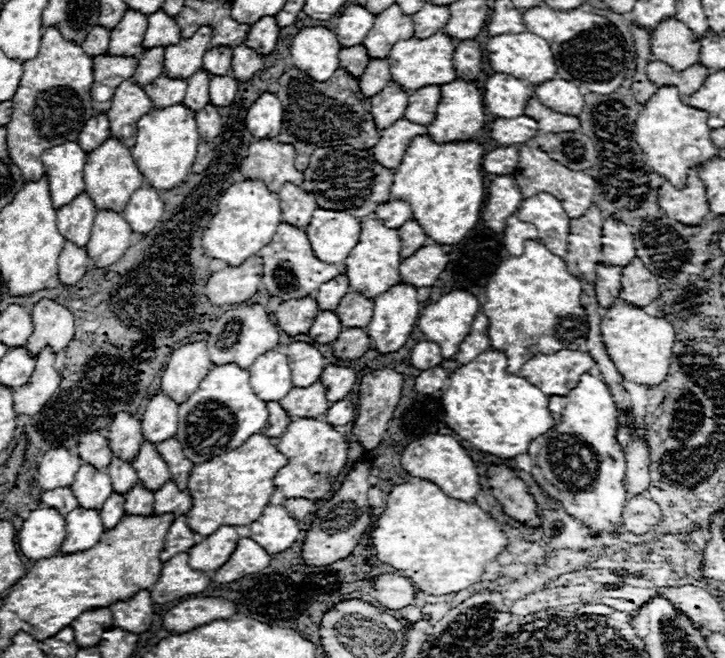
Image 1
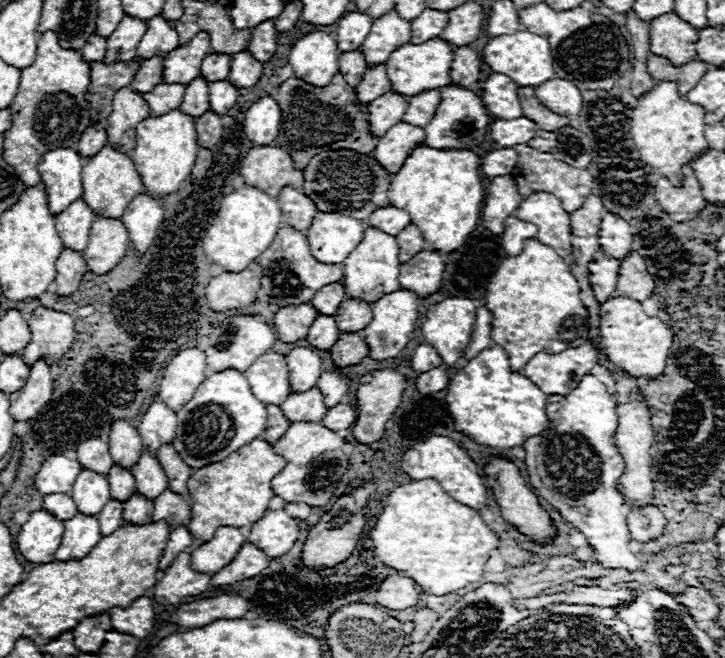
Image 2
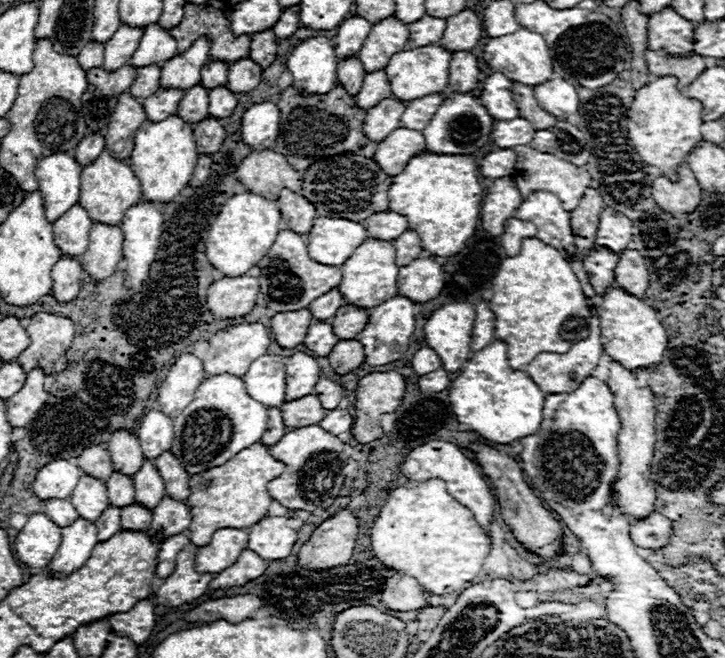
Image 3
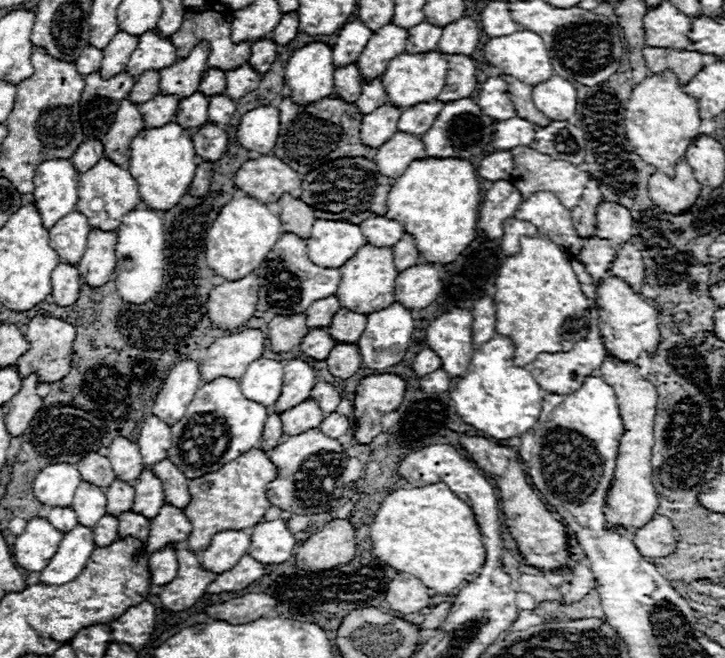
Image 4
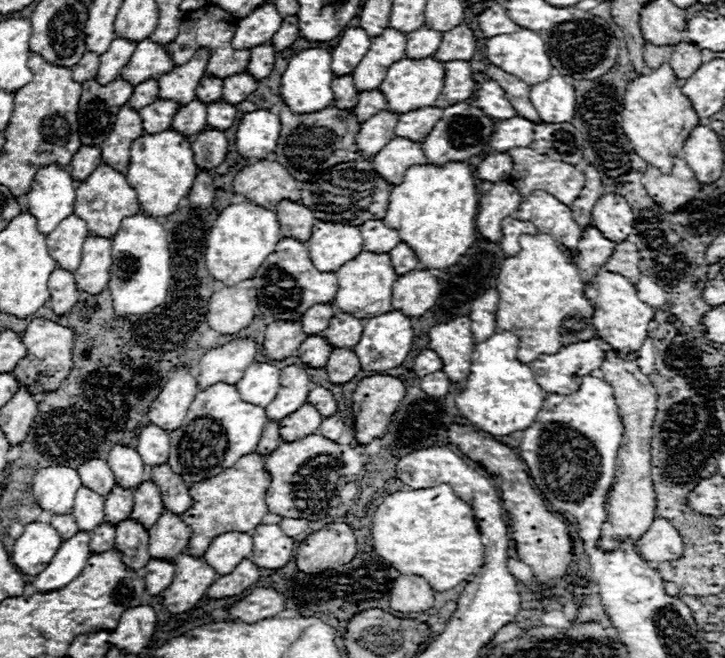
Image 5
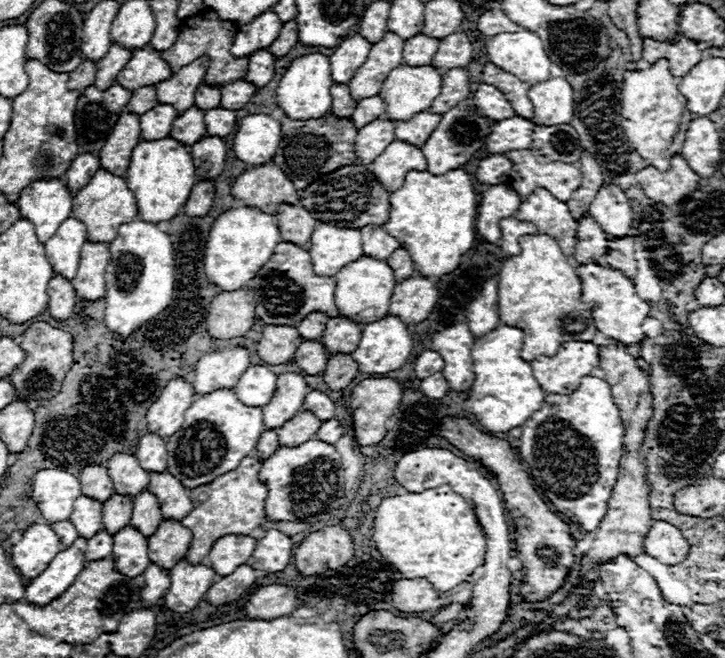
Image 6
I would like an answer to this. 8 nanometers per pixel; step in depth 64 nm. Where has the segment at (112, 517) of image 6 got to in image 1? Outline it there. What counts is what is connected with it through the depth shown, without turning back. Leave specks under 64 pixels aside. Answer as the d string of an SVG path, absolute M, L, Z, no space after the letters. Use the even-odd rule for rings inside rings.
M114 458L112 464L106 468L110 480L112 480L112 488L118 494L126 494L134 484L138 484L138 476L134 472L134 468L128 462L122 462L120 458Z

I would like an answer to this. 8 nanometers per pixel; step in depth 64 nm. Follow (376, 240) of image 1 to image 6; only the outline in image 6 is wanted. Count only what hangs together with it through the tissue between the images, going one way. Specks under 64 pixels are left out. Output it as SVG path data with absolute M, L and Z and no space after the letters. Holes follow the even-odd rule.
M362 256L360 260L344 266L336 274L336 308L340 316L354 320L356 324L370 324L388 316L390 296L396 286L394 272L388 268L384 260L372 260L370 256Z

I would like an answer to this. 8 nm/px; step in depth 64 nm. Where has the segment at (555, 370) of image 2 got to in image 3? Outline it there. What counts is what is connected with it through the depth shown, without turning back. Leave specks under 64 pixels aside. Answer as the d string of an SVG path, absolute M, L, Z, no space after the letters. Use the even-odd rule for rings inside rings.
M592 305L590 308L590 336L586 340L580 340L578 344L574 344L566 354L552 354L552 352L542 352L538 354L524 370L532 376L532 380L536 380L538 388L544 394L552 394L552 392L574 392L584 378L588 378L588 374L592 374L592 370L598 366L600 356L602 356L602 342L600 342L600 326L597 314L597 306Z

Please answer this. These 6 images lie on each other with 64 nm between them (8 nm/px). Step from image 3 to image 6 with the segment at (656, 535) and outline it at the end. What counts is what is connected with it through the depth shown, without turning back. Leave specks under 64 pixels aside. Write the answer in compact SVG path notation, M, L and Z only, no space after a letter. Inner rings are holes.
M658 520L644 538L644 550L662 564L680 564L686 560L690 544L676 526Z

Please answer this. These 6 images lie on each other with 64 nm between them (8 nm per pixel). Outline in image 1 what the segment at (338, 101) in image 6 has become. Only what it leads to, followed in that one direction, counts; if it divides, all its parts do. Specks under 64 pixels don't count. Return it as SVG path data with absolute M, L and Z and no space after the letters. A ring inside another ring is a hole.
M362 44L356 46L356 48L342 48L340 54L338 54L338 58L340 58L340 66L342 66L348 74L352 74L352 76L356 76L356 78L362 76L364 68L366 68L368 62L370 62L370 58L368 58L368 54L366 54L366 48L362 48Z

